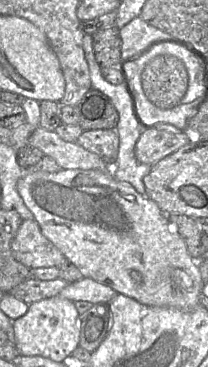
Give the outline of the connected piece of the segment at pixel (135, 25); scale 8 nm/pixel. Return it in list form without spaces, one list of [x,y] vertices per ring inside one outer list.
[[[140,16],[120,29],[120,37],[123,62],[138,58],[158,42],[173,40],[170,34],[149,25]]]

